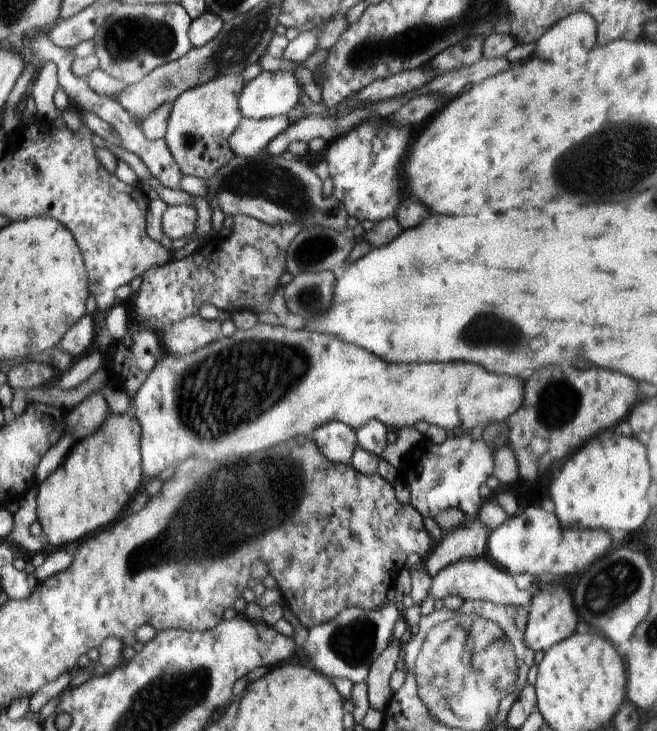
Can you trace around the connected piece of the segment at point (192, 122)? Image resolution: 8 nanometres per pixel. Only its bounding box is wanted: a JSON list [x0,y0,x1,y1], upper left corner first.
[163,74,245,179]

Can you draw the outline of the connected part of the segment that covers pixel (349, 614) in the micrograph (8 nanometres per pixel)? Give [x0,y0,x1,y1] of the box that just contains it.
[303,601,400,682]

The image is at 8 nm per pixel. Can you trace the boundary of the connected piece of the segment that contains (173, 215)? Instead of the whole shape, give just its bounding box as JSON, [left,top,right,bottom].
[162,206,197,240]

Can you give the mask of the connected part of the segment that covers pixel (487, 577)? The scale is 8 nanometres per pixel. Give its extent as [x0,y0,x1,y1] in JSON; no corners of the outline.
[430,557,532,606]

